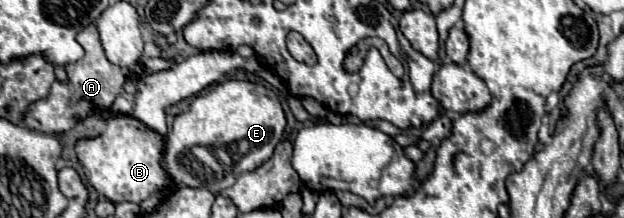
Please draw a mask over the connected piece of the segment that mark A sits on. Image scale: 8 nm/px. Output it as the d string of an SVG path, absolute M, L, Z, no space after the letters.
M88 24L78 36L78 44L86 50L86 56L78 62L66 64L68 80L60 82L56 80L48 92L46 98L34 102L24 118L24 122L40 132L46 134L64 134L76 126L76 122L86 120L90 116L96 116L98 110L108 110L118 94L124 92L124 70L120 66L114 66L106 60L104 50L100 46L98 30L94 24Z

